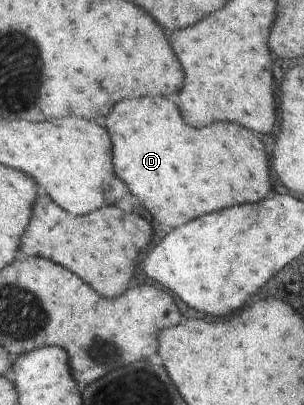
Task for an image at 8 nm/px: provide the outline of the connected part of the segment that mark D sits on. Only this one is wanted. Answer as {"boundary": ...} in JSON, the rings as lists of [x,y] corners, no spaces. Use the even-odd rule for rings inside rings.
{"boundary":[[[146,98],[140,102],[118,102],[106,116],[106,130],[114,144],[114,166],[118,168],[114,172],[150,214],[168,228],[182,226],[192,218],[226,206],[260,202],[270,192],[272,182],[264,144],[254,132],[238,124],[216,122],[198,132],[182,120],[180,110],[170,100]],[[222,144],[224,150],[234,152],[228,160],[222,154],[218,156]]]}

